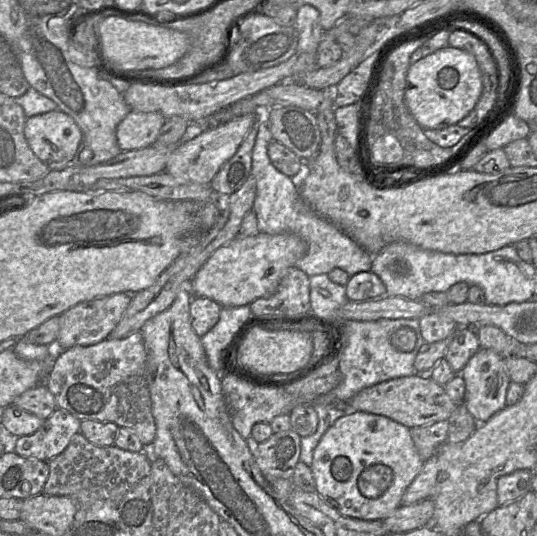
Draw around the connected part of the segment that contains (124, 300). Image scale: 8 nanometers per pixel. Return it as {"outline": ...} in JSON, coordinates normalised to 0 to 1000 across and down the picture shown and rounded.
{"outline":[[[222,545],[145,565],[143,569],[132,573],[130,576],[123,578],[119,584],[110,588],[112,616],[104,631],[104,642],[91,642],[91,644],[102,644],[108,649],[108,653],[119,655],[134,649],[136,646],[173,644],[201,631],[205,621],[210,618],[210,614],[216,610],[223,595],[227,593],[244,558],[246,558],[246,549]]]}

